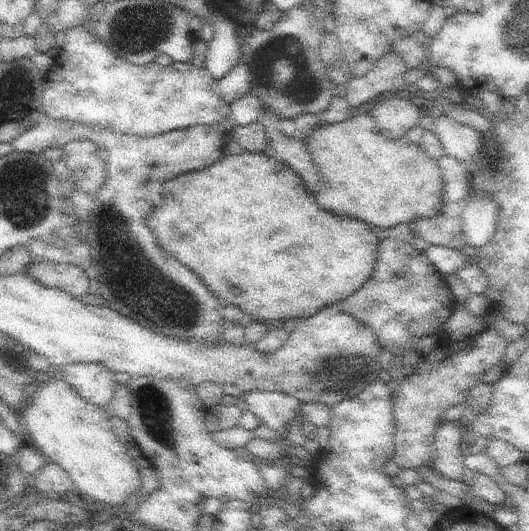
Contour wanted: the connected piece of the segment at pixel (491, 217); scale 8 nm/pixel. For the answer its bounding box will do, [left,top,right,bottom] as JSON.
[460,193,500,249]

